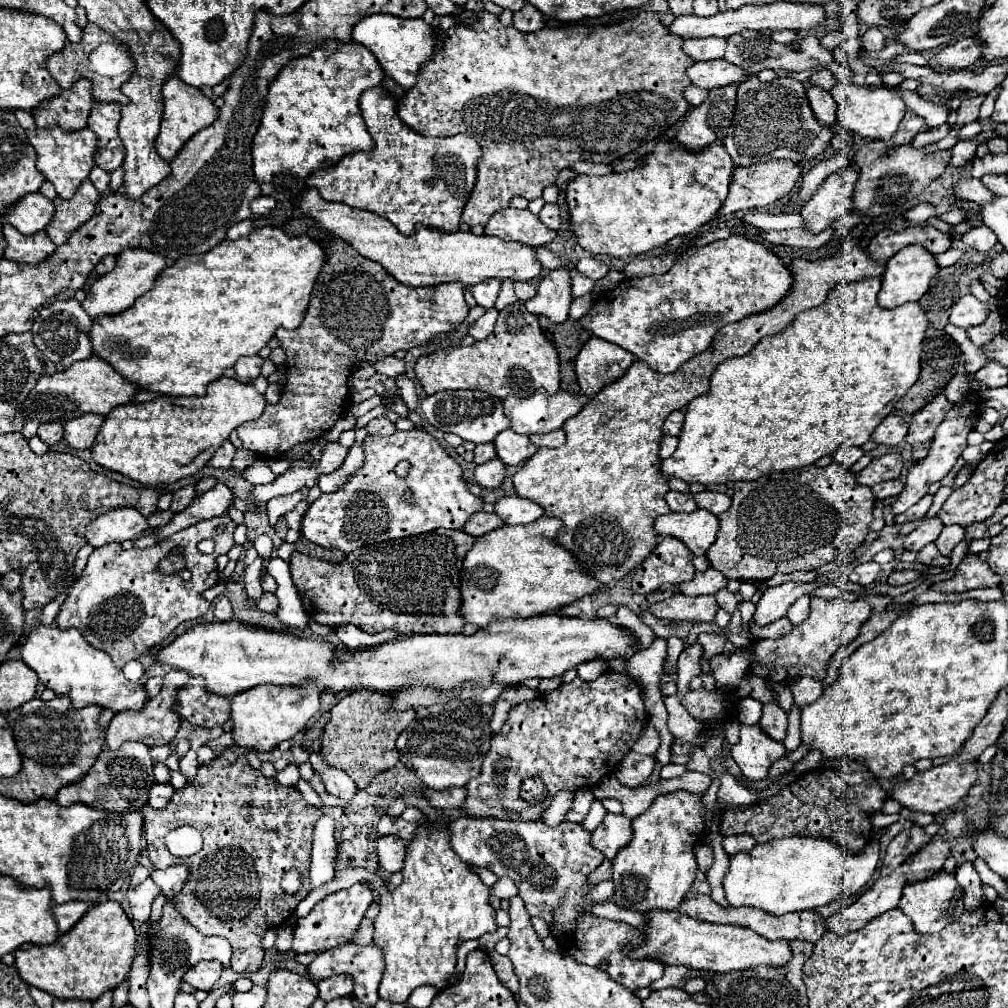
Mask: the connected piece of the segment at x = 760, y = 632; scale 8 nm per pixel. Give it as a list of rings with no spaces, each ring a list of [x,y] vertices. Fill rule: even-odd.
[[[783,616],[783,618],[779,618],[779,620],[775,620],[775,622],[771,622],[769,626],[763,626],[763,628],[759,628],[759,626],[749,626],[751,630],[753,630],[753,638],[755,640],[761,640],[761,638],[781,638],[781,636],[785,636],[785,634],[789,634],[791,632],[791,620],[787,618],[787,616]]]

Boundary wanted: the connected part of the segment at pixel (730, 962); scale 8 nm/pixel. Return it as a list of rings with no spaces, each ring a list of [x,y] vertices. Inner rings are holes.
[[[653,910],[647,914],[647,918],[647,942],[641,948],[627,950],[627,954],[633,958],[657,958],[663,964],[681,964],[713,972],[749,970],[757,966],[785,966],[791,960],[791,946],[787,940],[767,940],[745,926],[713,924],[681,914],[679,910]]]

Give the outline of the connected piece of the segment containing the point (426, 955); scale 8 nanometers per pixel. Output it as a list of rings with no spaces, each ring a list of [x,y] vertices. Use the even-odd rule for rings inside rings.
[[[439,824],[419,826],[415,836],[407,844],[407,856],[401,874],[403,874],[401,886],[389,892],[379,890],[379,914],[373,920],[375,924],[373,940],[383,948],[385,956],[385,972],[379,982],[379,996],[391,1002],[405,1002],[409,994],[423,984],[445,988],[449,984],[451,974],[455,974],[457,942],[469,938],[481,938],[485,932],[493,932],[497,928],[495,910],[489,904],[491,886],[483,884],[481,878],[473,872],[473,866],[463,862],[451,850],[449,828]]]

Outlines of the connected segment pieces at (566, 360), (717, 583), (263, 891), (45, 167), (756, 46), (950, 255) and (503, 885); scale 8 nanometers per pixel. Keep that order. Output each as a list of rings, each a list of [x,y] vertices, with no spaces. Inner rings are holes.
[[[539,316],[539,322],[545,330],[545,334],[551,338],[551,342],[557,346],[559,350],[559,364],[561,364],[561,388],[569,390],[569,392],[579,392],[579,384],[575,378],[575,358],[579,354],[579,350],[583,348],[583,344],[593,336],[589,330],[585,330],[579,320],[567,318],[561,324],[551,322],[545,316]]]
[[[707,568],[705,572],[697,572],[691,582],[683,584],[681,592],[687,594],[687,596],[715,594],[715,590],[721,590],[725,584],[727,584],[727,578],[721,572],[717,572],[713,568]]]
[[[217,756],[217,758],[213,758],[209,764],[199,766],[197,776],[195,776],[193,780],[187,780],[185,788],[175,790],[165,808],[157,810],[157,808],[145,806],[145,808],[143,808],[143,814],[145,814],[143,832],[145,832],[145,842],[147,842],[147,854],[149,854],[149,860],[153,862],[153,866],[155,866],[155,868],[169,868],[169,866],[185,864],[185,866],[189,868],[189,876],[187,876],[187,880],[185,880],[185,884],[183,884],[183,890],[171,898],[171,904],[175,906],[175,910],[181,912],[203,936],[223,936],[223,938],[227,938],[227,940],[231,942],[231,946],[233,946],[231,970],[233,970],[233,972],[237,972],[237,974],[255,974],[255,972],[259,972],[259,970],[261,970],[261,964],[263,964],[263,958],[265,958],[265,950],[263,950],[263,944],[261,944],[265,932],[271,930],[271,928],[281,926],[281,922],[285,922],[285,920],[295,912],[297,904],[309,894],[309,886],[307,886],[307,866],[309,866],[309,862],[311,862],[313,828],[315,828],[317,820],[323,816],[323,812],[321,812],[319,808],[307,804],[297,788],[293,788],[293,786],[281,786],[275,778],[265,778],[259,770],[255,770],[255,768],[247,762],[245,756],[239,756],[233,764],[229,764],[223,756]],[[185,824],[187,824],[187,826],[193,826],[193,828],[197,828],[197,830],[201,832],[201,836],[203,836],[203,848],[201,848],[197,854],[189,856],[189,858],[177,858],[177,856],[169,854],[169,850],[165,848],[165,836],[167,836],[173,828],[179,828],[179,826],[185,826]],[[289,870],[297,870],[297,872],[301,874],[301,888],[305,888],[305,890],[299,888],[297,894],[287,894],[287,892],[281,888],[281,880],[283,880],[283,876],[285,876]]]
[[[61,126],[37,128],[35,132],[27,132],[29,142],[37,152],[37,170],[55,186],[61,198],[71,198],[77,186],[89,176],[93,168],[93,152],[95,152],[95,132],[89,128],[67,132]]]
[[[743,30],[733,36],[729,36],[729,48],[725,50],[723,60],[729,64],[735,64],[745,70],[745,80],[749,80],[753,74],[771,68],[771,70],[787,70],[787,72],[803,72],[803,70],[813,70],[813,68],[825,68],[827,62],[833,60],[831,52],[821,48],[819,40],[813,36],[807,36],[795,44],[779,44],[771,36],[755,30]]]
[[[949,248],[947,252],[943,252],[943,254],[939,254],[939,256],[935,256],[935,262],[939,264],[939,266],[953,266],[959,258],[963,256],[963,252],[961,250],[955,250],[955,248]]]
[[[499,878],[495,884],[493,884],[493,896],[497,896],[497,898],[513,898],[513,896],[517,896],[517,888],[515,888],[515,884],[509,880],[509,878]]]

